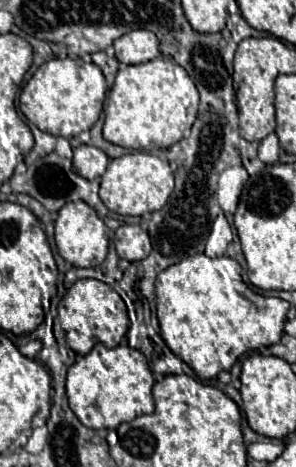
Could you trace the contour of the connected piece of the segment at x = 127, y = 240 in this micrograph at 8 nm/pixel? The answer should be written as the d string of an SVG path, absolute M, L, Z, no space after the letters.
M120 225L116 229L114 247L120 259L140 261L150 255L150 237L140 225Z

